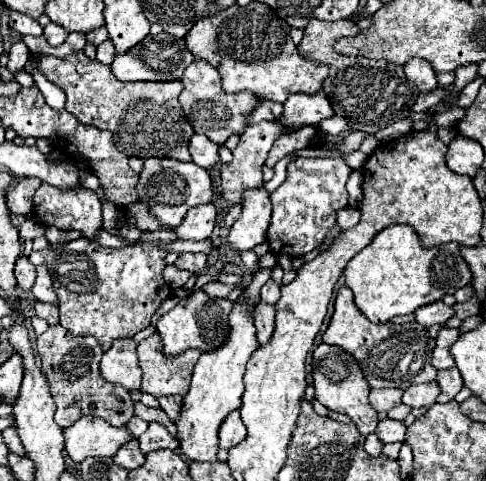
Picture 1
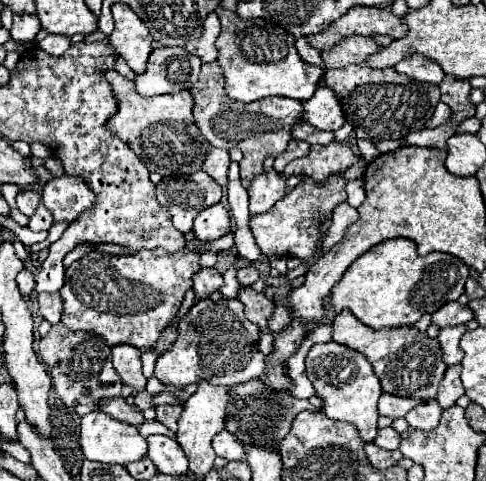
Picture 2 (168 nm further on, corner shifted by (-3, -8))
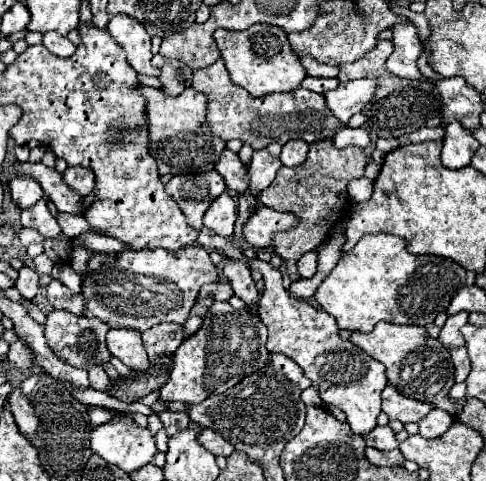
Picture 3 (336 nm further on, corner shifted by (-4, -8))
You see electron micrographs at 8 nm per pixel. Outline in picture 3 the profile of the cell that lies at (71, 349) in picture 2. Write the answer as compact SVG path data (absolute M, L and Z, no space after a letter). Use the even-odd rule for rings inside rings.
M65 310L49 312L47 322L45 322L45 338L51 346L51 350L55 352L55 356L59 360L63 360L65 364L71 364L71 366L83 368L83 370L87 370L91 364L109 362L111 354L105 344L107 330L109 330L109 326L105 322L101 322L99 318L73 316L71 312L65 312Z

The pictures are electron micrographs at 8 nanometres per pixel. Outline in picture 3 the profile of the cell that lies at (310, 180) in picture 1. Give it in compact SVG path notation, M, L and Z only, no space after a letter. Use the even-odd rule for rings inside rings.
M261 208L259 212L251 214L243 226L245 240L255 248L267 248L271 244L271 236L279 230L287 230L295 226L299 220L285 212L275 212L271 208Z

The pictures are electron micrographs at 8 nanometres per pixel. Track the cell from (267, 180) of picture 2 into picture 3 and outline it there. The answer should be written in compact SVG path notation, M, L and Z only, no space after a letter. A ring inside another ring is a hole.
M255 150L253 152L253 160L249 164L249 174L251 174L249 192L255 196L263 188L267 188L275 180L277 170L281 166L283 166L281 160L277 156L269 154L269 150Z

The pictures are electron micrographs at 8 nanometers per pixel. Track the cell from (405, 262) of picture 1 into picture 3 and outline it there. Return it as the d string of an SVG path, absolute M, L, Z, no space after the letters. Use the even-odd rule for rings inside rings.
M371 234L341 256L313 298L337 320L341 330L371 332L381 320L417 326L435 322L437 314L447 310L455 292L463 286L465 268L457 262L441 256L413 256L405 250L403 238Z

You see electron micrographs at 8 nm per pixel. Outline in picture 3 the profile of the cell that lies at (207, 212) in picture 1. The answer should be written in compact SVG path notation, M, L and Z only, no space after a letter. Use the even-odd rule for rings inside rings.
M223 192L213 200L213 204L209 206L203 218L207 228L215 230L219 236L225 236L225 238L233 236L235 220L237 220L237 204L231 200L227 192Z

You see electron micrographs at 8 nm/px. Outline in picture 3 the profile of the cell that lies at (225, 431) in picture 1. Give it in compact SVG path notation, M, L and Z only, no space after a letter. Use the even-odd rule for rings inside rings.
M203 428L203 430L199 432L197 440L199 440L199 444L201 444L203 448L207 448L213 456L229 456L229 454L235 450L227 440L223 440L223 438L221 438L217 432L213 432L211 428Z

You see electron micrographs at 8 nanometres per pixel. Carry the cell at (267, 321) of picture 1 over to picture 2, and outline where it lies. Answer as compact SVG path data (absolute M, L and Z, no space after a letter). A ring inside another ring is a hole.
M250 286L242 288L238 300L244 304L244 314L250 322L254 322L262 332L268 330L268 320L274 314L274 302L268 300L264 294L254 292Z

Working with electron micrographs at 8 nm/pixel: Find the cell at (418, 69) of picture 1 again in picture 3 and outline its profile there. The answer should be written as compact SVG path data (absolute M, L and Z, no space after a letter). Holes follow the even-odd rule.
M393 24L389 28L393 32L393 44L395 50L387 60L387 68L401 78L417 78L417 80L425 80L421 76L421 72L417 70L417 58L423 52L421 40L417 36L417 28L413 24Z

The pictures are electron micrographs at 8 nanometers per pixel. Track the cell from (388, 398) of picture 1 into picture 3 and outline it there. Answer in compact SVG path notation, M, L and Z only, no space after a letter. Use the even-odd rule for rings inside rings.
M391 384L385 386L383 390L383 412L399 422L419 422L423 420L431 410L431 404L423 404L411 398L401 396L395 388L391 388Z

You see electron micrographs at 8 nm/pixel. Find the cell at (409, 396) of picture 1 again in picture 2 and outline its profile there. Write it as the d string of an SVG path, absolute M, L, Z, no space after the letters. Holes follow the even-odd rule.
M432 398L432 400L420 402L414 410L410 410L406 414L406 420L416 430L430 430L430 428L438 426L440 414L442 414L442 408L438 406L438 400Z

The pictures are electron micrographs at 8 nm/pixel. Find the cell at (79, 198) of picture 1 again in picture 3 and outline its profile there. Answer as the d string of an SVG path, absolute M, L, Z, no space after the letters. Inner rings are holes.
M67 166L67 170L63 172L63 180L67 182L67 186L75 188L75 192L79 192L81 196L91 194L91 190L95 188L95 174L91 168Z

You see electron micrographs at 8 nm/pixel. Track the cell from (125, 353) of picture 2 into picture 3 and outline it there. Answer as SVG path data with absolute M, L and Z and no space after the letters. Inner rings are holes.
M111 328L107 332L107 348L131 370L147 370L151 364L141 342L141 332L133 328Z

